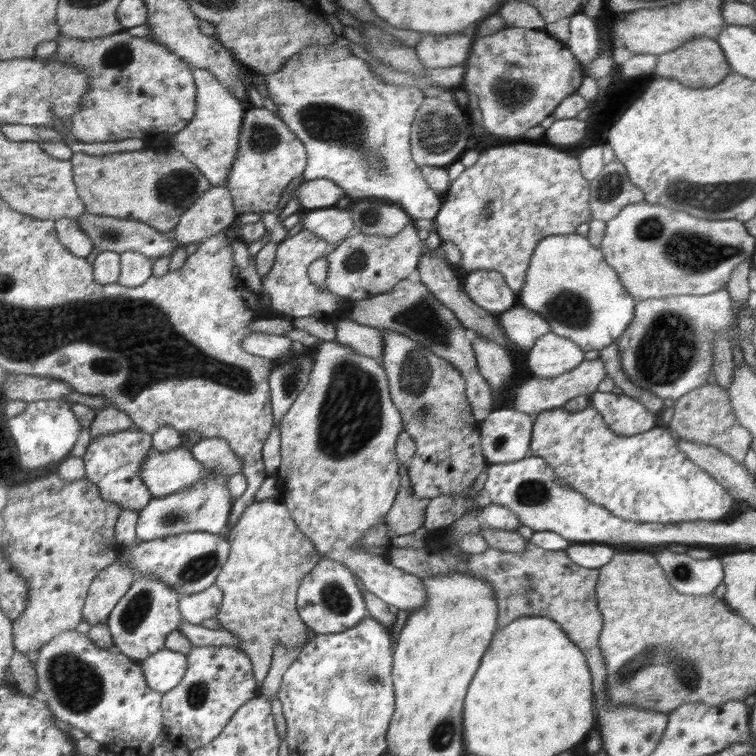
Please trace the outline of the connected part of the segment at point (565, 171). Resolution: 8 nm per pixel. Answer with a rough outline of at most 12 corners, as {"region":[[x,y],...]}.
{"region":[[480,150],[433,218],[472,273],[524,286],[536,244],[593,219],[578,159]]}

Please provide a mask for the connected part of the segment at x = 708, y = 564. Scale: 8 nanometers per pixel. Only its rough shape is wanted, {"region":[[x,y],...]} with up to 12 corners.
{"region":[[653,554],[669,584],[707,596],[723,584],[720,558]]}

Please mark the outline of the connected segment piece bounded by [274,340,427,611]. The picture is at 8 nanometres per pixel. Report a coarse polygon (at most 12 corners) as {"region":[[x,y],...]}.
{"region":[[336,340],[278,423],[279,499],[399,610],[420,577],[360,548],[400,489],[387,374]]}

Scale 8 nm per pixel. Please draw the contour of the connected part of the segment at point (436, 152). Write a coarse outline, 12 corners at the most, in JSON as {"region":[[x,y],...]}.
{"region":[[442,93],[426,98],[410,130],[419,166],[447,168],[470,136],[466,112]]}

